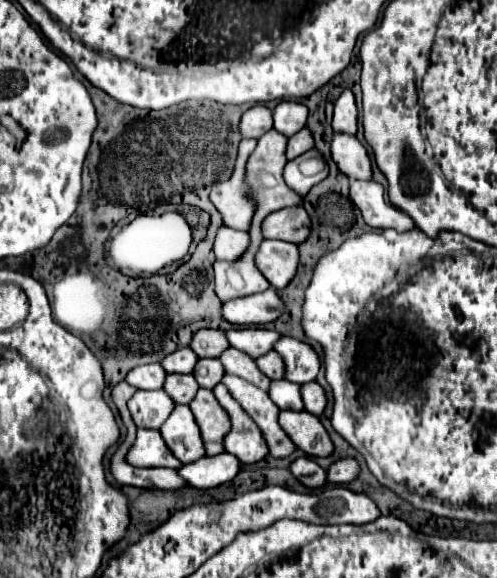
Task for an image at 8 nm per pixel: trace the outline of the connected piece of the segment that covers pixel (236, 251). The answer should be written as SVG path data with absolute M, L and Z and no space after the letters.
M221 227L215 239L215 255L221 261L231 261L231 259L239 259L247 247L249 247L251 239L247 233L243 231L233 231L231 227Z

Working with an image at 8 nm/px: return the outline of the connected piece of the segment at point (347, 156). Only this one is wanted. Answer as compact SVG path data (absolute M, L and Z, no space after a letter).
M335 133L333 143L331 143L331 155L333 155L333 161L337 163L337 167L349 179L357 179L357 181L373 179L369 155L367 155L365 147L357 141L357 137Z

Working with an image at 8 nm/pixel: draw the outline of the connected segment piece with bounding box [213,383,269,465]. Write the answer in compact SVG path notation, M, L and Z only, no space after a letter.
M219 383L213 389L217 401L231 417L231 431L225 437L225 451L233 453L241 463L257 463L269 455L269 447L265 443L265 437L261 435L261 429L257 423L245 413L245 409L229 395L229 389Z

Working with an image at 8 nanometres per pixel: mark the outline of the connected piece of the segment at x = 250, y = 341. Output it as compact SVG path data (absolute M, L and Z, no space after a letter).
M247 327L247 329L231 329L227 331L231 347L245 351L253 359L265 355L267 351L273 349L273 343L277 343L279 335L277 331L269 329L259 329L259 327Z

